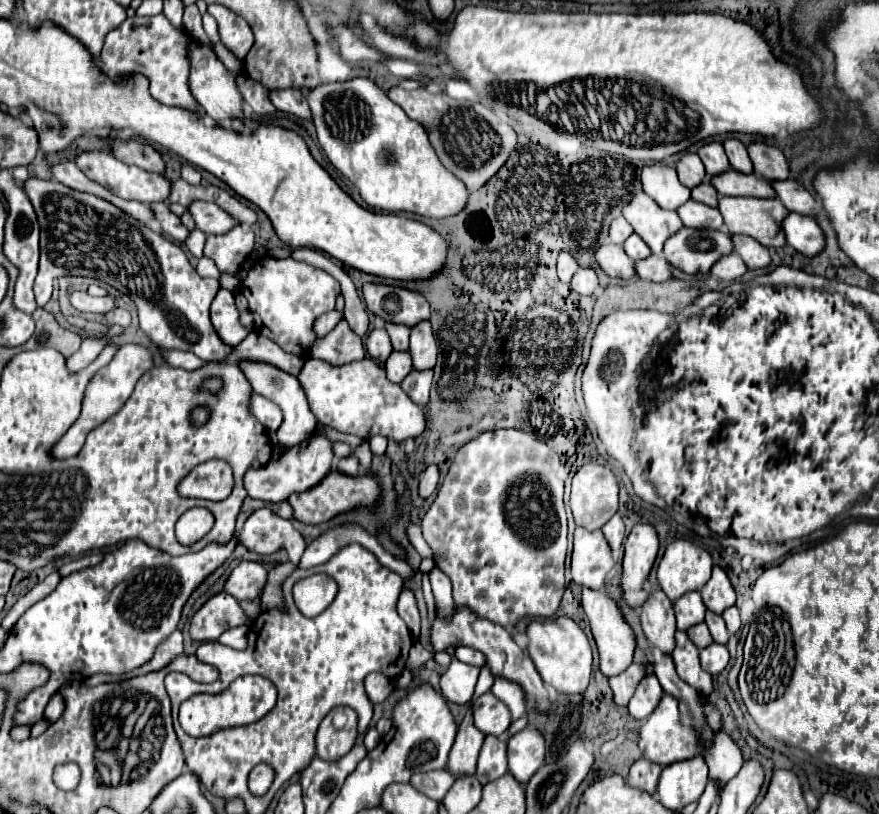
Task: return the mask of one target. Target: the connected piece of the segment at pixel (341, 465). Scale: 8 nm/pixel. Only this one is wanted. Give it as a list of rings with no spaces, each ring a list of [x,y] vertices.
[[[354,456],[350,458],[342,458],[338,464],[336,464],[336,470],[346,474],[346,476],[358,476],[358,460]]]

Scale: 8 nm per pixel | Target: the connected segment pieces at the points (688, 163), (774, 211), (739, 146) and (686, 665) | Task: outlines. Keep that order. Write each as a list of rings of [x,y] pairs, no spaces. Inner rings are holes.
[[[684,154],[684,156],[680,158],[680,162],[676,164],[676,170],[678,170],[680,182],[682,182],[684,186],[688,186],[688,188],[698,186],[698,184],[704,180],[704,176],[706,176],[704,164],[702,164],[702,160],[698,158],[698,154]]]
[[[720,196],[718,210],[730,234],[750,236],[766,248],[780,248],[786,244],[782,222],[788,216],[788,210],[778,198],[756,200]]]
[[[736,138],[726,140],[724,142],[724,150],[726,150],[728,160],[730,160],[730,164],[732,164],[734,170],[740,170],[744,174],[752,174],[754,172],[752,160],[750,160],[750,156],[746,152],[746,146],[740,140],[736,140]]]
[[[676,630],[676,646],[672,650],[672,658],[678,670],[678,676],[688,682],[692,688],[696,688],[700,694],[710,696],[714,690],[712,674],[704,672],[698,662],[698,648],[690,642],[686,632]]]

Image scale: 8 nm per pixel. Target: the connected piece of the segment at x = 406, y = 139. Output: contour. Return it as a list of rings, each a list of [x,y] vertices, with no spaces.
[[[354,78],[348,82],[322,84],[308,94],[308,104],[312,106],[314,126],[322,150],[334,168],[338,168],[358,188],[360,198],[368,206],[382,212],[412,212],[426,218],[450,218],[466,208],[468,188],[442,166],[426,130],[418,122],[406,118],[406,112],[394,104],[372,80]]]

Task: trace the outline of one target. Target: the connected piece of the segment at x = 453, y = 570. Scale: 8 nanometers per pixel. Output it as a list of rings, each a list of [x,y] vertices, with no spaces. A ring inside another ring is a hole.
[[[500,428],[492,432],[484,432],[478,438],[466,442],[452,460],[448,474],[444,476],[442,486],[438,488],[438,496],[428,508],[428,512],[422,518],[422,534],[424,540],[430,544],[434,552],[434,562],[448,574],[454,586],[454,602],[470,606],[480,618],[488,618],[492,622],[498,622],[500,626],[512,626],[522,618],[552,618],[560,606],[562,594],[564,594],[564,558],[566,558],[566,510],[562,502],[564,494],[564,472],[558,454],[540,438],[534,434],[516,430],[516,428]]]

